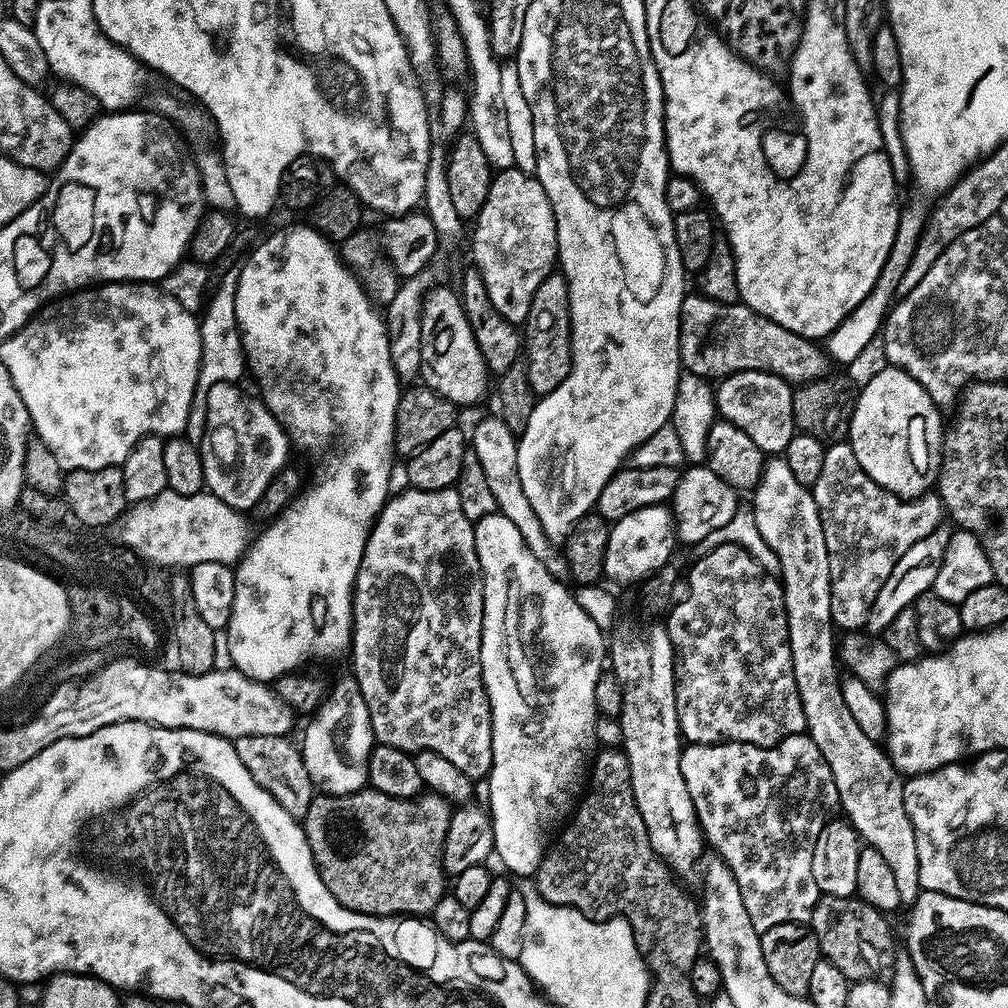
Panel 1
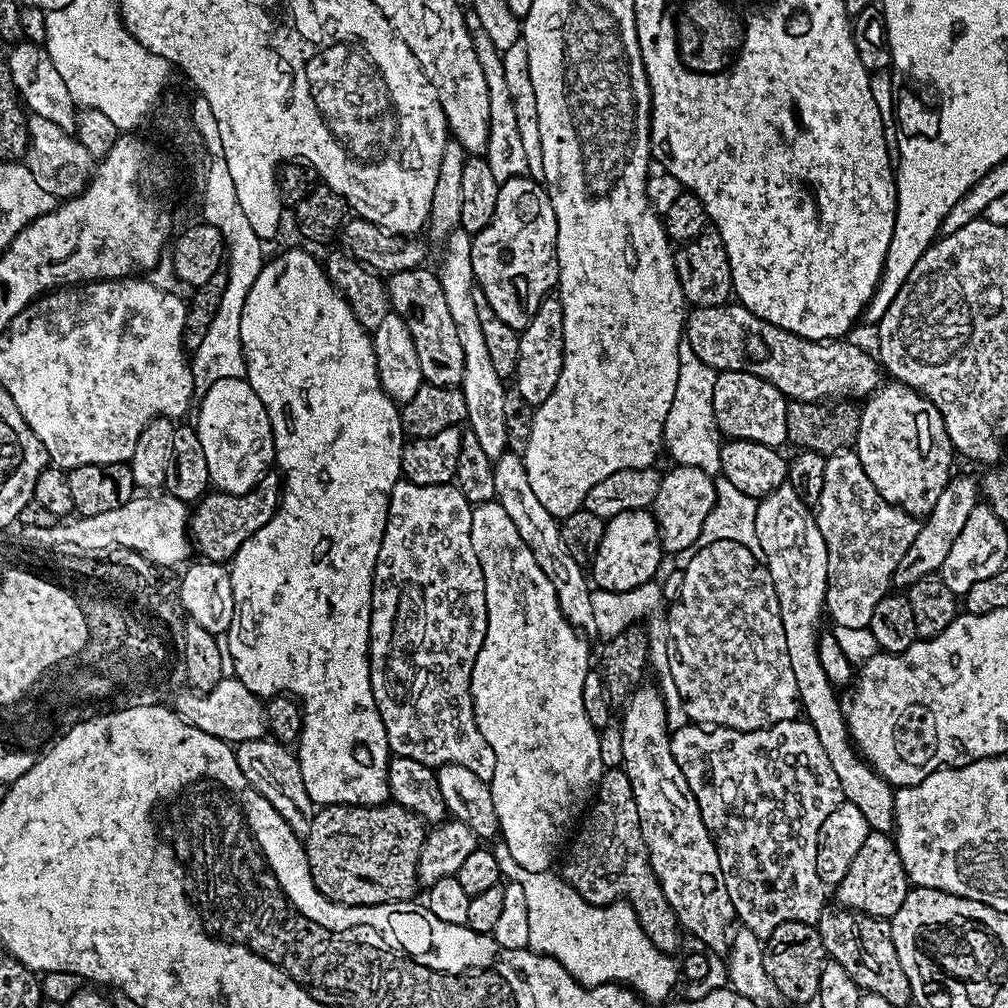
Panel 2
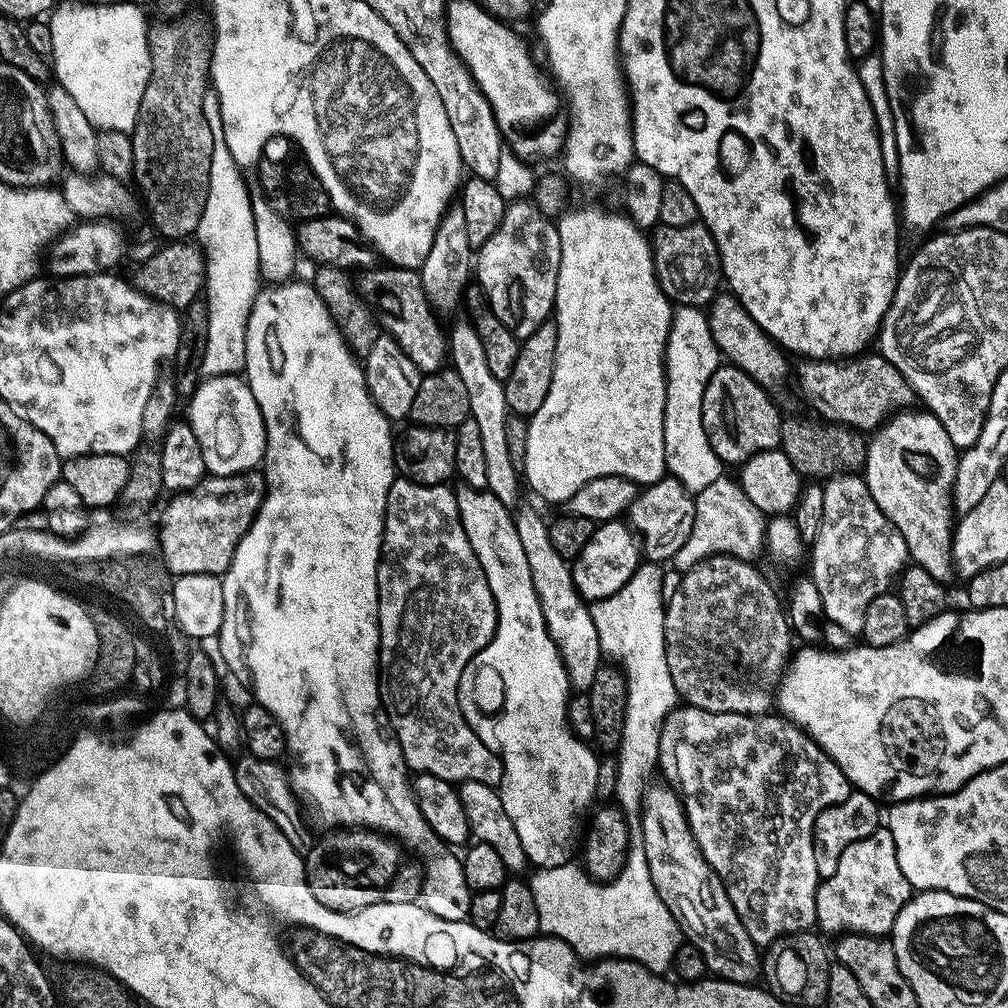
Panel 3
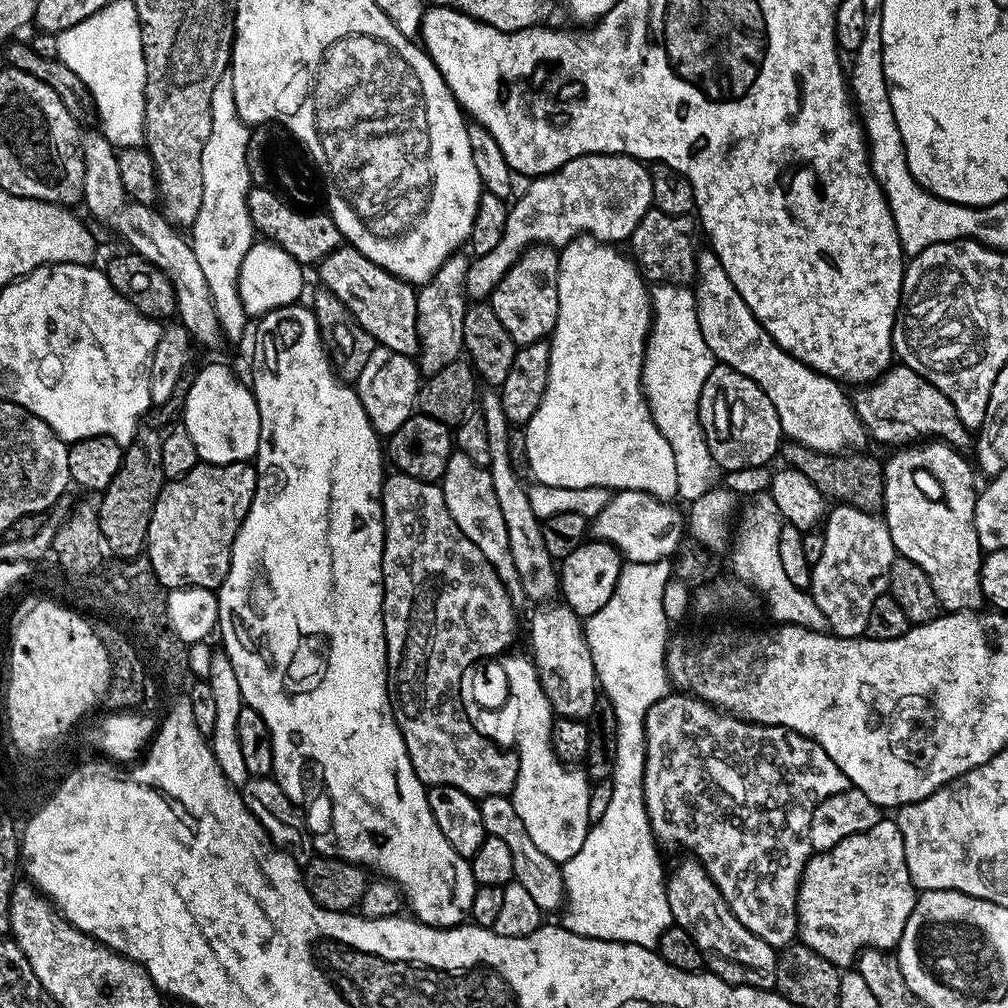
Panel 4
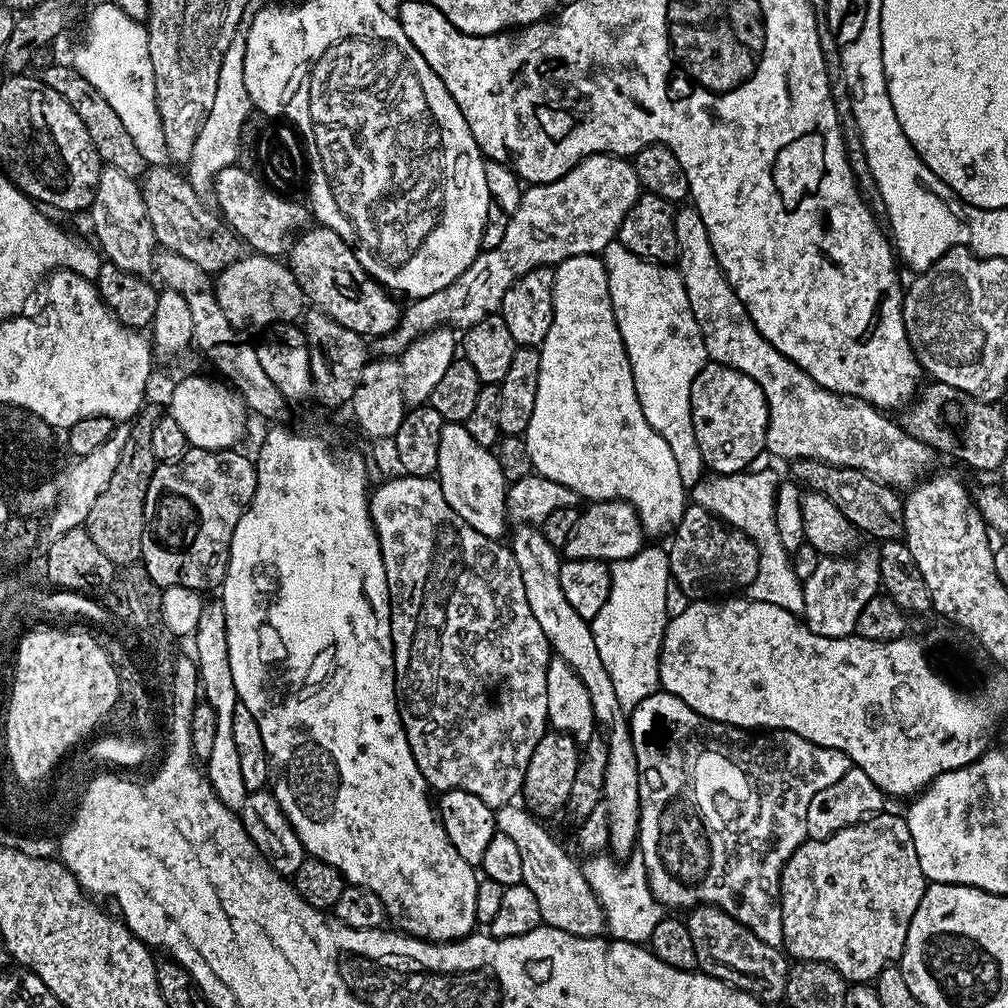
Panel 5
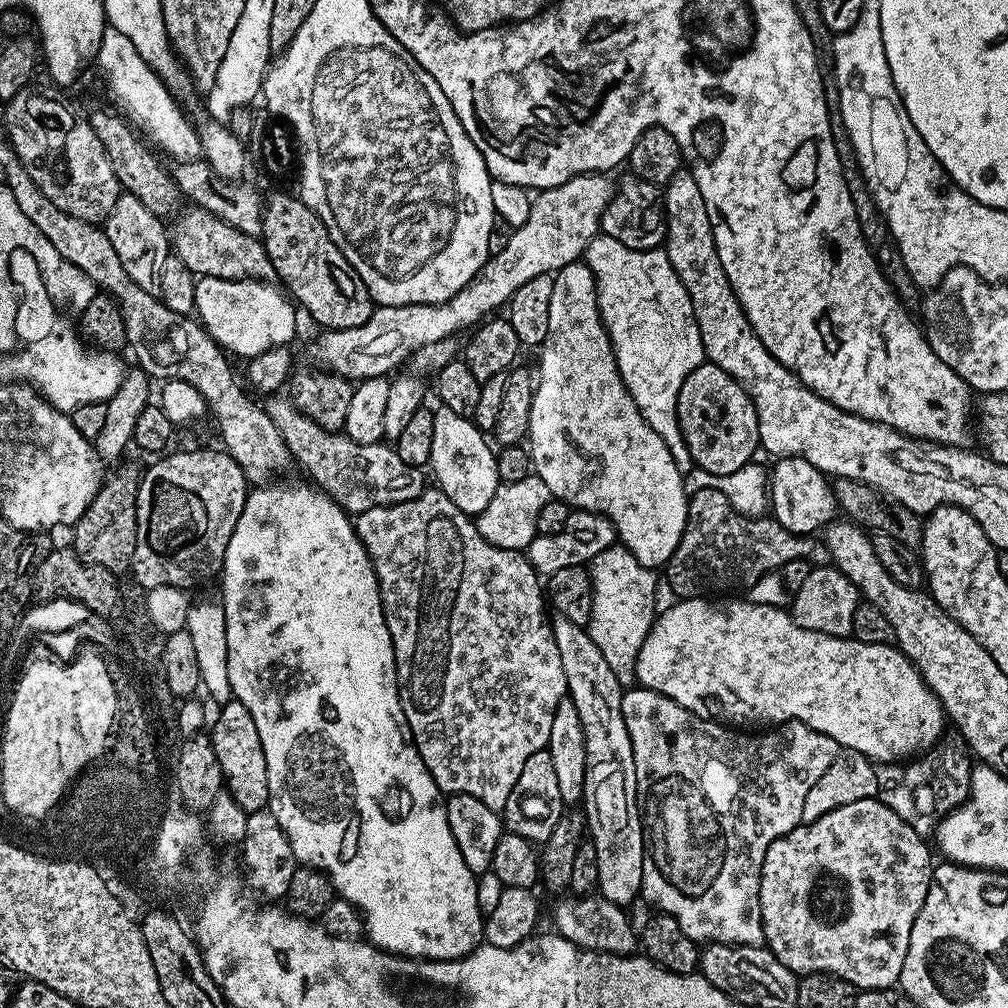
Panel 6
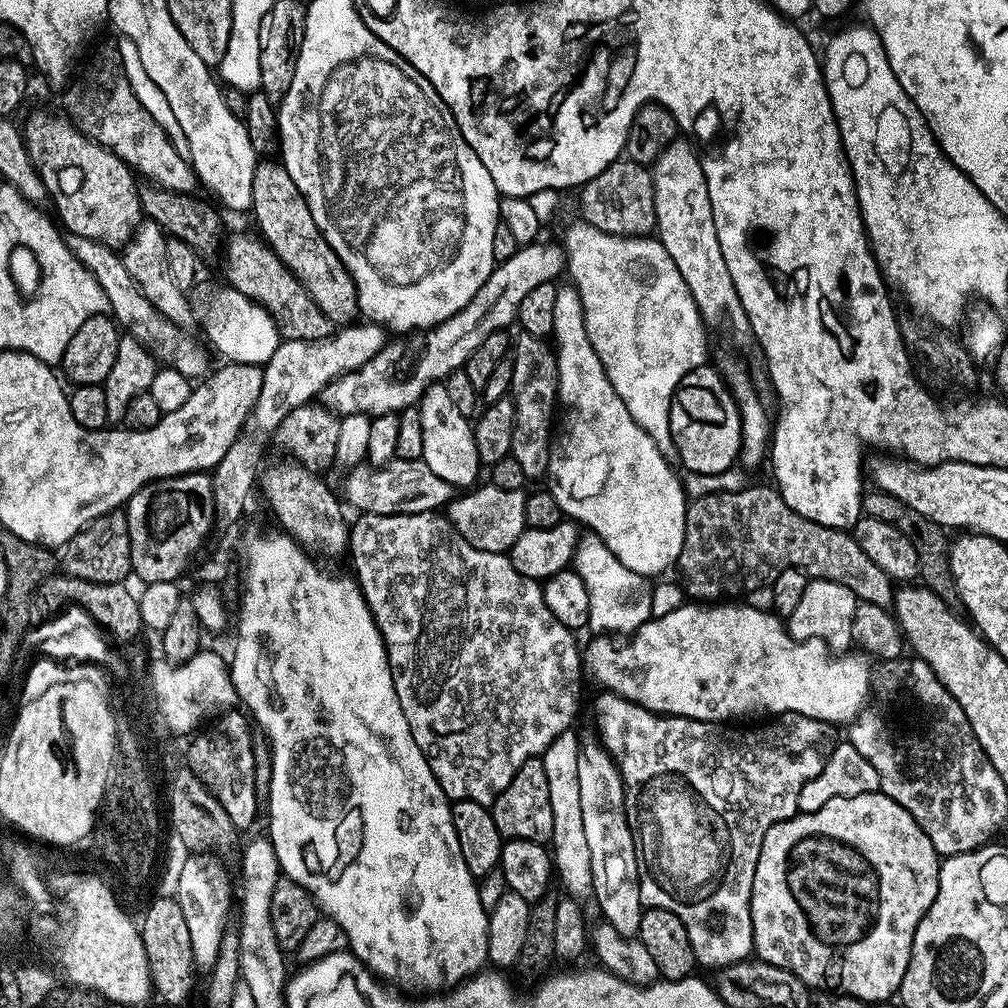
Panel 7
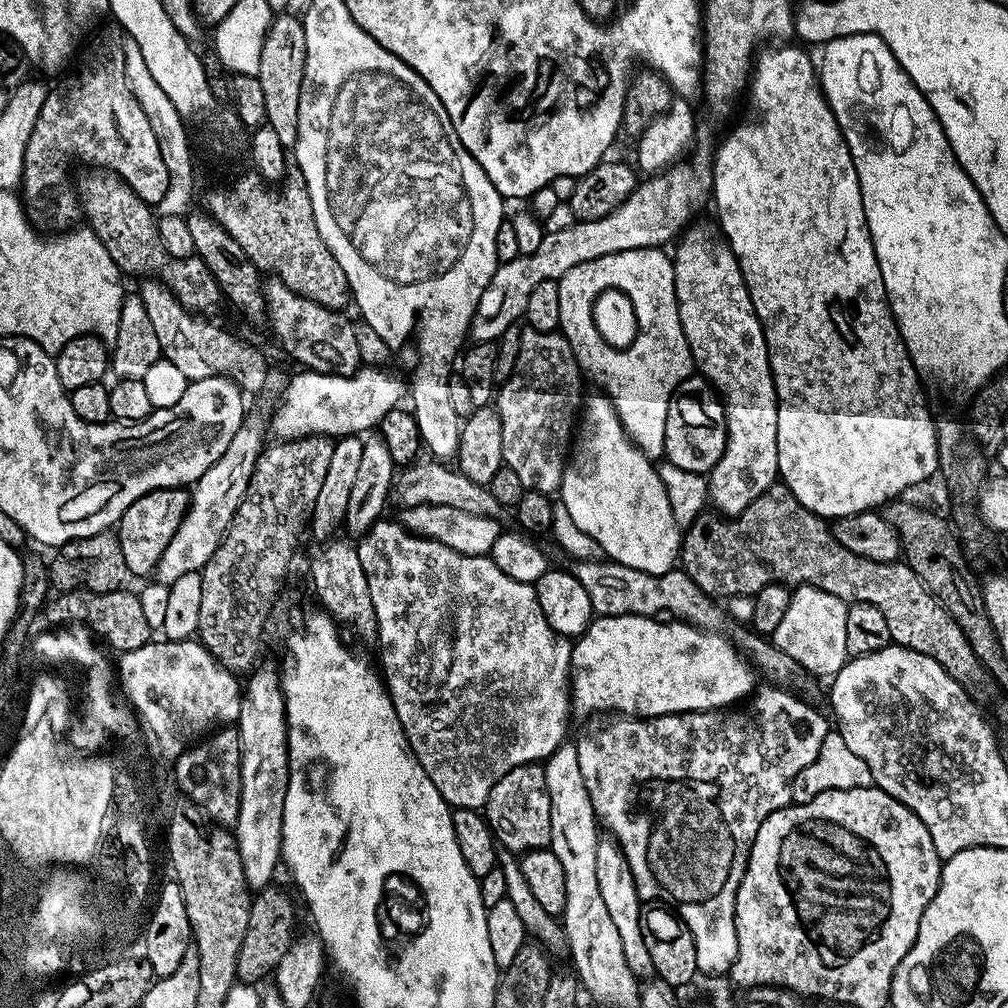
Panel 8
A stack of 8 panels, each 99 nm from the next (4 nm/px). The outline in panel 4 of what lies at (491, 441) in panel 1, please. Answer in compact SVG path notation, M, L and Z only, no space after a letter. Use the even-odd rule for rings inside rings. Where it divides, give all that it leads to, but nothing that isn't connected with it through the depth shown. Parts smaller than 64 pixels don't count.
M548 602L532 616L528 640L532 643L531 659L544 687L546 698L556 716L569 716L587 721L598 695L596 667L590 646L584 637L581 617L574 614L563 602Z

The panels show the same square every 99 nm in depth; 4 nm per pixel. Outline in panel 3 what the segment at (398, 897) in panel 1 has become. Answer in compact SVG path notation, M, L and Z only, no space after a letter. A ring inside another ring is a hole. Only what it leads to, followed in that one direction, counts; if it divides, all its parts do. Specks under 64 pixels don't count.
M336 830L333 836L315 841L304 856L304 873L310 894L335 912L363 913L372 904L381 903L390 878L400 869L402 848L395 839L371 830Z

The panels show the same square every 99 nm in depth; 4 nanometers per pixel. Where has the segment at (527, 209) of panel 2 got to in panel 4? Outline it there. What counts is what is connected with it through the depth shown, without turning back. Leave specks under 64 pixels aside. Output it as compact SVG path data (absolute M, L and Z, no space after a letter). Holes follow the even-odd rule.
M533 244L527 248L498 282L490 297L498 322L506 326L517 346L548 340L558 322L558 270L560 254L551 244Z

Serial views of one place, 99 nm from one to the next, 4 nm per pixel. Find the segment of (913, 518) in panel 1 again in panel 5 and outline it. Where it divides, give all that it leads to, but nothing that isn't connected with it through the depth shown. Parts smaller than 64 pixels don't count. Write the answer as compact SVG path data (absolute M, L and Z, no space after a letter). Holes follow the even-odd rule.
M875 551L864 552L861 556L852 555L856 554L821 558L813 576L803 581L805 608L802 619L814 634L835 640L853 635L858 614L862 614L866 602L881 591L879 555Z

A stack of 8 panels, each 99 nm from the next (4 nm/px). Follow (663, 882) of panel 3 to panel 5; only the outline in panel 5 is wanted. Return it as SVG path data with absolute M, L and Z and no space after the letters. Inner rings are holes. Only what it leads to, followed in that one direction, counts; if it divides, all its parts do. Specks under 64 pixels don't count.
M697 906L687 913L686 923L690 930L690 939L694 941L694 954L698 954L696 968L707 976L726 982L731 988L748 992L772 1006L775 1000L784 1000L786 978L790 960L780 948L762 942L750 929L742 926L730 914L721 908Z

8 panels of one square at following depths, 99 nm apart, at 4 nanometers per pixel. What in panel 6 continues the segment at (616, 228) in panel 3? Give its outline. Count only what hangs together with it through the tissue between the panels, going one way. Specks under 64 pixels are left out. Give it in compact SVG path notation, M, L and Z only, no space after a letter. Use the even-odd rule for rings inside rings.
M587 263L567 264L565 268L555 273L554 294L550 294L550 330L546 334L539 352L540 376L538 372L538 383L532 393L530 426L526 437L526 447L532 457L534 474L538 478L542 478L542 482L546 482L546 486L550 486L555 499L566 502L573 509L581 512L597 512L606 517L616 527L619 543L628 548L630 554L634 554L634 558L638 558L638 562L642 562L642 566L656 570L659 569L659 564L660 567L667 565L668 559L674 554L674 550L682 538L682 530L686 526L689 496L683 492L684 477L678 470L678 466L674 466L674 458L670 454L666 442L662 442L662 438L658 438L658 434L654 434L654 430L640 412L640 407L634 402L634 398L628 393L622 382L622 374L618 370L616 356L612 352L612 339L608 337L608 329L604 326L604 319L600 317L600 307L596 297L596 279L592 271L588 269Z

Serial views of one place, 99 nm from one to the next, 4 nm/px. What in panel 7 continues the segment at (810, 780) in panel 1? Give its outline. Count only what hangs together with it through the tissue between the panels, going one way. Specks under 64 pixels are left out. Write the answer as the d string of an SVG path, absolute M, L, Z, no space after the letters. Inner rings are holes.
M604 690L604 691L601 691L601 692L600 692L600 693L599 693L599 694L600 694L600 695L601 695L601 696L600 696L600 697L598 697L598 698L597 698L597 700L596 700L596 728L597 728L597 730L596 730L596 729L595 729L595 731L596 731L596 732L597 732L597 733L598 733L598 739L599 739L599 741L600 741L600 743L601 743L601 744L603 744L603 746L604 746L604 748L605 748L605 749L606 749L606 750L607 750L607 751L608 751L608 752L609 752L609 754L610 754L610 755L612 755L612 760L613 760L613 761L614 761L614 763L615 763L615 764L616 764L616 765L617 765L617 766L618 766L618 770L619 770L619 771L620 771L620 777L621 777L621 778L622 778L622 782L623 782L623 783L624 783L624 809L625 809L625 810L626 810L626 814L627 814L627 815L628 815L628 825L629 825L629 826L630 826L630 830L631 830L631 831L632 831L632 837L633 837L633 838L634 838L634 842L635 842L635 843L636 843L636 857L637 857L637 858L638 858L638 870L639 870L639 871L640 871L640 899L641 899L641 901L643 901L643 903L644 903L644 904L645 904L645 905L647 905L647 907L649 907L649 908L661 908L661 909L662 909L662 910L670 910L670 911L671 911L671 912L672 912L672 913L674 913L674 914L675 914L675 916L677 916L677 917L678 917L678 919L680 919L680 921L681 921L681 922L682 922L682 926L686 926L686 934L690 934L690 942L691 942L691 943L692 943L692 949L693 949L693 950L694 950L694 954L695 954L695 955L696 955L696 963L697 963L697 965L699 965L699 967L700 967L700 968L701 968L701 969L702 969L702 968L703 968L703 967L704 967L704 968L712 968L712 969L711 969L711 970L719 970L719 969L721 969L721 968L725 968L725 967L726 967L726 966L730 966L730 965L731 965L731 964L738 964L738 963L741 963L741 962L744 962L744 961L747 961L747 960L748 960L748 959L749 959L749 957L751 957L751 956L752 956L752 955L753 955L753 952L754 952L754 949L753 949L753 946L752 946L752 919L751 919L751 918L750 918L750 898L751 898L751 897L752 897L752 887L753 887L753 886L754 886L754 870L758 870L758 854L759 854L759 853L760 853L760 851L761 851L761 850L762 850L762 838L766 838L766 830L770 830L770 826L771 826L771 825L772 825L772 824L777 824L777 823L778 823L778 822L782 822L782 821L783 821L783 820L789 820L789 818L790 818L790 817L792 817L792 816L795 816L795 815L797 815L797 812L798 812L798 794L799 794L799 793L800 793L800 791L801 791L801 790L802 790L802 786L803 786L803 785L804 785L804 784L805 784L805 783L806 783L806 782L810 782L810 778L814 778L814 777L815 777L815 776L816 776L816 775L817 775L817 774L818 774L818 773L820 773L820 772L821 772L821 771L822 771L822 770L823 770L823 768L824 768L824 761L825 761L825 759L826 759L826 757L827 757L827 756L828 756L828 755L830 755L830 754L831 754L831 753L832 753L832 750L833 750L833 747L834 747L834 739L833 739L833 740L832 740L832 732L833 732L833 729L832 729L832 728L831 728L831 727L828 727L828 726L826 726L826 725L825 725L825 723L824 723L824 721L823 721L823 720L815 720L815 719L814 719L814 718L806 718L806 717L805 717L805 716L803 716L803 715L802 715L802 714L798 714L798 713L797 713L797 712L786 712L786 713L783 713L783 714L780 714L780 715L777 715L777 716L776 716L776 717L775 717L775 718L772 718L772 719L769 719L769 720L768 720L768 721L767 721L767 722L764 722L764 723L768 723L768 722L769 722L769 724L764 724L764 725L762 725L762 726L761 726L761 728L732 728L732 727L736 727L736 726L729 726L729 725L728 725L728 724L727 724L727 723L724 723L724 722L713 722L713 721L711 721L711 720L691 720L691 719L690 719L690 718L686 718L686 717L685 717L685 716L665 716L665 715L663 715L663 714L661 714L661 713L659 713L659 712L651 712L651 711L650 711L650 710L646 710L646 709L645 709L645 708L643 708L643 707L642 707L642 706L638 706L638 705L637 705L637 704L635 704L635 703L634 703L634 702L630 702L630 701L629 701L629 700L627 700L627 699L626 699L626 698L622 698L622 697L621 697L621 696L619 696L619 695L618 695L618 694L614 694L614 693L613 693L613 692L609 692L609 691L607 691L607 690Z

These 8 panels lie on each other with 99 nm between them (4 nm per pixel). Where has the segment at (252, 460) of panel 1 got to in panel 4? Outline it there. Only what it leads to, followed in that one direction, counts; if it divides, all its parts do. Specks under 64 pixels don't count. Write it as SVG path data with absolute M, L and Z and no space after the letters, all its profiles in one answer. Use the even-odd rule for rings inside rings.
M208 364L199 369L186 395L182 423L190 430L197 457L205 464L251 461L258 450L260 415L256 398L251 387L224 364Z

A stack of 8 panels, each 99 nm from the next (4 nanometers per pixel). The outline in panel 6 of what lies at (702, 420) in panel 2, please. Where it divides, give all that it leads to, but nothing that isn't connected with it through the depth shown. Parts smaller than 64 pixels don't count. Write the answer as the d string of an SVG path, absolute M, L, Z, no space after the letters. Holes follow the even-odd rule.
M598 234L590 242L586 263L596 279L596 297L600 307L600 317L604 319L608 337L612 339L612 352L616 356L616 365L622 374L622 382L634 398L634 402L640 407L640 412L654 430L654 434L658 434L658 438L666 442L674 458L674 466L678 466L680 473L685 474L691 471L694 465L678 422L676 413L678 394L682 390L682 382L686 382L688 375L706 360L702 334L694 318L694 306L690 302L690 294L686 294L686 286L682 286L663 247L651 248L645 252L630 250L630 246L622 246L622 242Z

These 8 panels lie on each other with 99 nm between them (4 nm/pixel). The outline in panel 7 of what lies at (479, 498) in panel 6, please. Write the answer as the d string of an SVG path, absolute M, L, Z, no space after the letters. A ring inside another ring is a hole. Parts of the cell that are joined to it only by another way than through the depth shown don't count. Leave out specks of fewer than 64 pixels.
M443 382L430 385L420 395L418 407L422 418L422 459L426 466L430 466L430 470L434 470L438 478L446 478L446 482L450 482L453 489L471 489L481 479L479 476L482 465L478 458L478 446L474 442L473 425L469 417L462 415L450 403Z

